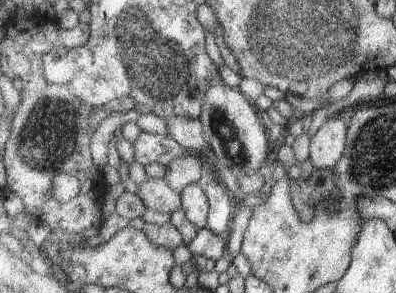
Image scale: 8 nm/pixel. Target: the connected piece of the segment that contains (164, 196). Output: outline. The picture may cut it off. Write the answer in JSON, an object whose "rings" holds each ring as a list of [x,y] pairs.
{"rings":[[[149,178],[146,183],[138,187],[138,197],[144,201],[147,209],[158,213],[172,214],[182,208],[182,194],[168,185],[166,178]]]}

